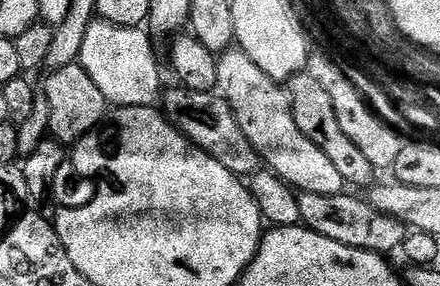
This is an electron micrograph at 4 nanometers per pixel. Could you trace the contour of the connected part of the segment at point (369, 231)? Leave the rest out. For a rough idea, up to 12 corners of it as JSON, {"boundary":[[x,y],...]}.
{"boundary":[[299,193],[301,225],[387,256],[408,228],[365,197]]}

